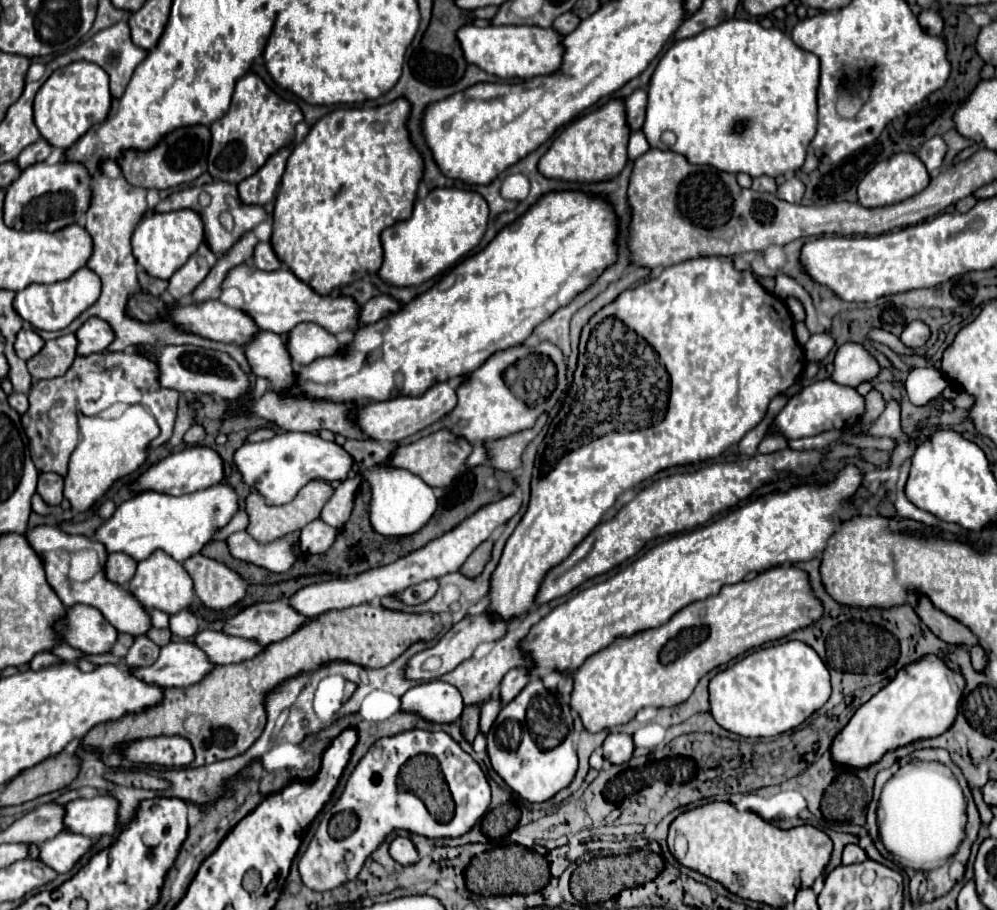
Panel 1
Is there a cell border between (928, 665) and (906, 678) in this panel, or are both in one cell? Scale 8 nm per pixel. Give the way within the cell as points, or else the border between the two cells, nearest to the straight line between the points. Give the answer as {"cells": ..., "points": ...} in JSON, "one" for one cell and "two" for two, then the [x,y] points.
{"cells":"one","points":[[914,685]]}

